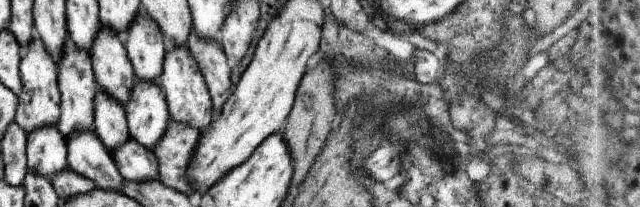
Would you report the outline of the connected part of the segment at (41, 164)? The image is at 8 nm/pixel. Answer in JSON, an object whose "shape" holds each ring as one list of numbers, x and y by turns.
{"shape":[[56,125,41,126,30,131,25,138,28,171,49,178,67,167,65,136]]}

